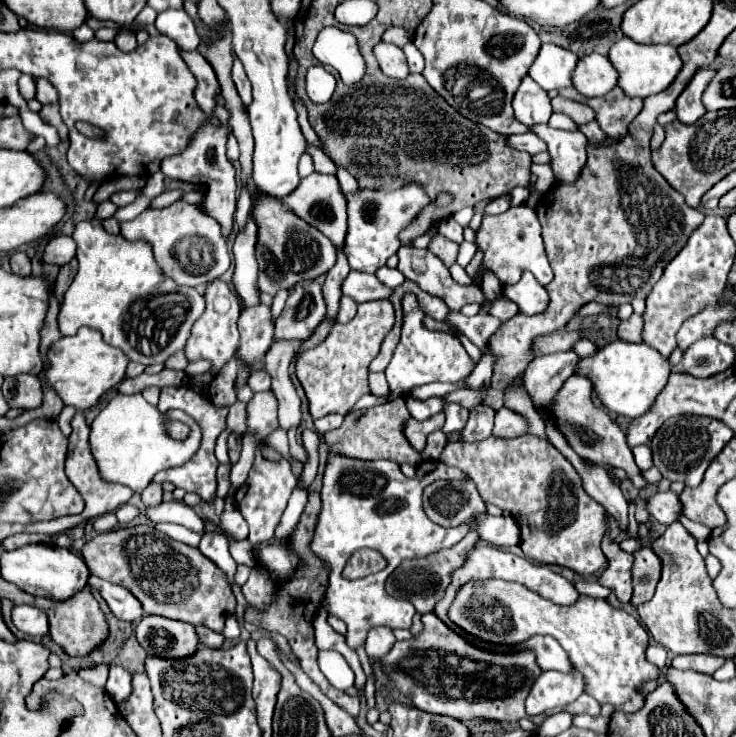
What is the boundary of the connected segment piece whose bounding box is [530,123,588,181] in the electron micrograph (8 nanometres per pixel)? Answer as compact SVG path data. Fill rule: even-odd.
M542 123L532 125L530 131L548 143L556 181L574 181L580 175L582 159L586 159L586 135L580 131L558 131Z

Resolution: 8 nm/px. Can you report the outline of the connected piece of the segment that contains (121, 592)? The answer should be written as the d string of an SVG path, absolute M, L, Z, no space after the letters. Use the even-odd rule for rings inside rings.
M90 577L88 579L88 585L92 589L98 589L102 599L108 603L110 611L118 617L118 619L124 619L124 621L134 621L134 619L140 619L142 617L142 605L140 601L122 585L114 585L110 581L104 581L104 579L98 579L98 577Z

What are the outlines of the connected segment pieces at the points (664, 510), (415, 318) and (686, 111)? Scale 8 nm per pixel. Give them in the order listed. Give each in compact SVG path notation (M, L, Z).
M672 491L656 493L648 501L648 511L650 511L650 515L658 523L670 525L672 521L680 519L680 515L682 515L682 503L680 503L680 497L676 493L672 493Z
M404 297L402 299L404 307L404 325L402 325L402 337L396 347L396 353L386 367L386 379L390 383L390 391L400 397L404 391L432 383L432 381L444 381L444 383L458 383L466 381L468 375L474 371L476 363L470 359L470 355L464 351L458 339L452 339L452 335L442 333L442 331L428 331L422 325L422 311L416 309L416 297Z
M714 67L700 69L700 73L696 73L696 77L686 85L686 89L682 91L682 95L678 97L678 103L676 103L676 113L682 123L690 125L706 113L706 109L702 105L702 93L714 75L716 75Z

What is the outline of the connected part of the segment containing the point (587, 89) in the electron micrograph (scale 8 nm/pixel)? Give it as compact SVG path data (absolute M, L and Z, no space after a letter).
M590 53L578 61L574 73L574 87L584 97L598 97L612 91L618 83L618 71L608 57Z

